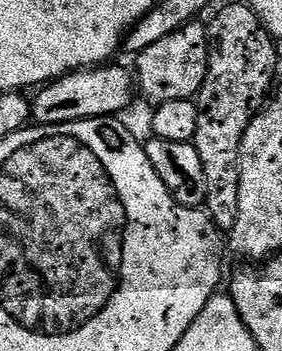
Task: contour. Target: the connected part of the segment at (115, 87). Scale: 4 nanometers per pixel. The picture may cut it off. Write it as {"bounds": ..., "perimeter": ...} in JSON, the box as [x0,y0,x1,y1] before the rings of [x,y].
{"bounds":[31,63,133,125],"perimeter":[[[108,63],[93,69],[79,69],[75,73],[66,73],[38,90],[39,93],[31,101],[31,115],[37,125],[64,125],[70,121],[80,121],[90,117],[109,117],[122,114],[122,109],[131,101],[133,93],[133,73],[130,68],[122,69],[116,63]]]}

